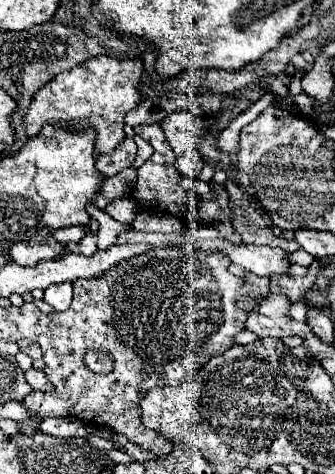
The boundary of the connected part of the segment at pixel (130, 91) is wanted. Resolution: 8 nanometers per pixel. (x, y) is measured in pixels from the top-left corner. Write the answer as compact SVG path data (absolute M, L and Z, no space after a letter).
M95 57L77 65L71 71L59 73L55 79L45 83L33 97L25 117L23 127L29 137L35 137L43 125L53 123L61 127L79 127L79 129L95 129L95 157L111 153L125 139L123 119L125 113L139 105L139 79L143 73L141 59L111 59L111 57Z

